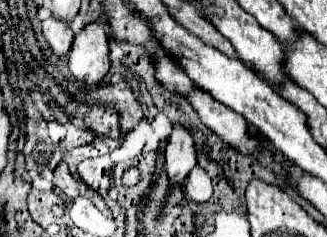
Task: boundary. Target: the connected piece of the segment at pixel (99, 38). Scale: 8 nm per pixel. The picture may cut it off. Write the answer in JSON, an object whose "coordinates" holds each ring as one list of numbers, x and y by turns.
{"coordinates":[[98,23,86,25,72,41,68,53,68,67,76,81,86,87,98,85,110,69,108,33]]}

